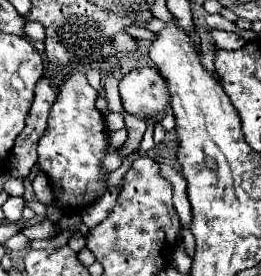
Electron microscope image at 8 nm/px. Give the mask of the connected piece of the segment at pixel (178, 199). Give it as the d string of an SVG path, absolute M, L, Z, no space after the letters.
M159 163L159 171L163 171L161 177L167 177L167 181L171 181L173 205L175 205L179 217L181 217L181 223L185 225L185 229L189 229L189 225L191 225L191 205L189 205L189 199L187 199L187 181L169 163Z

